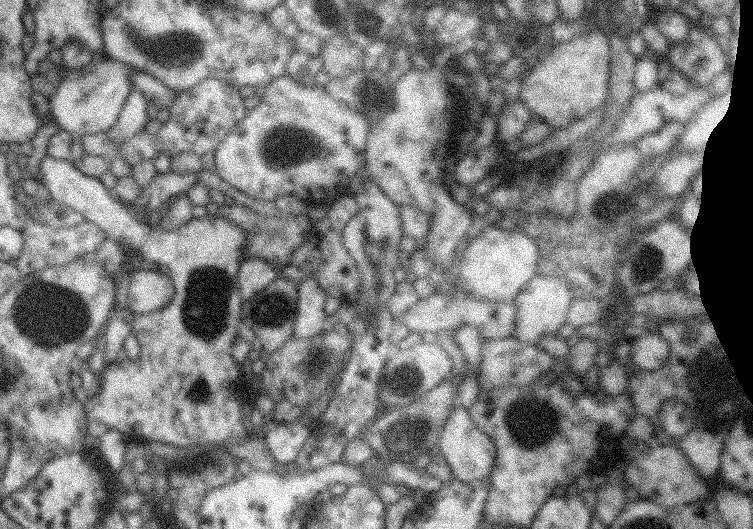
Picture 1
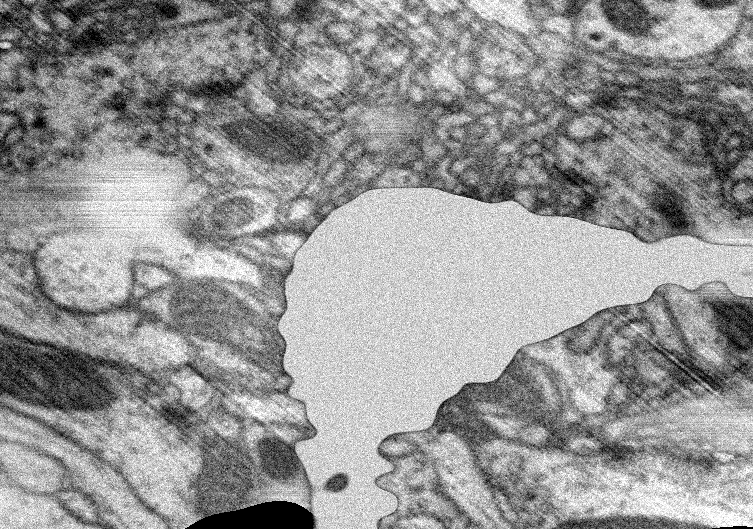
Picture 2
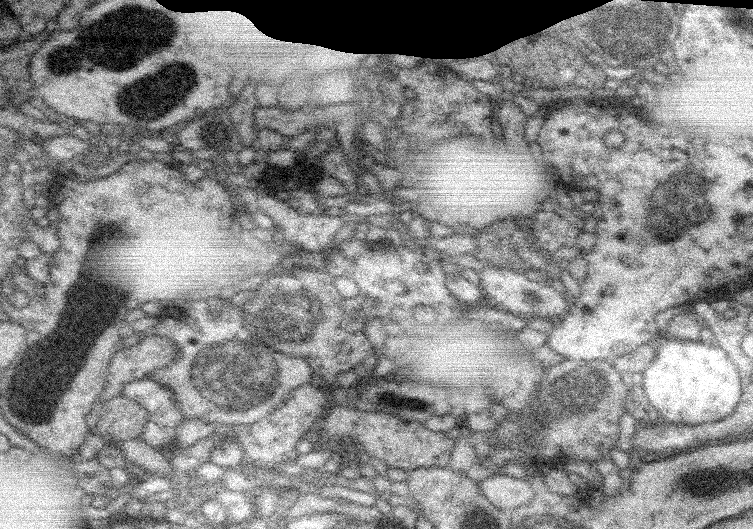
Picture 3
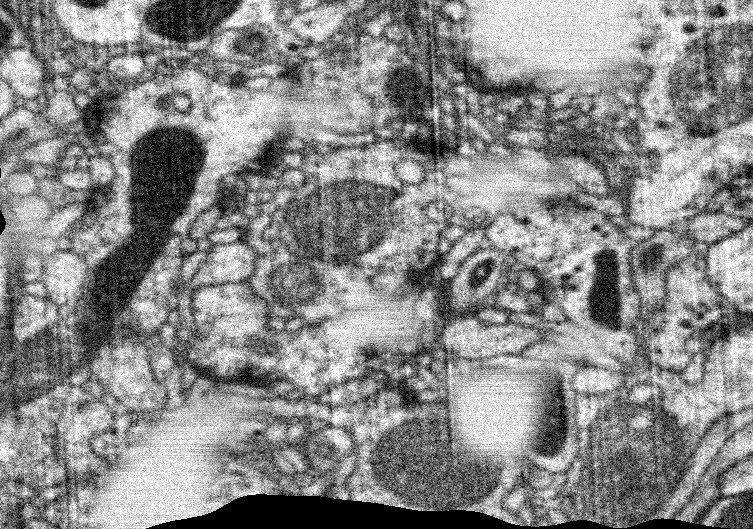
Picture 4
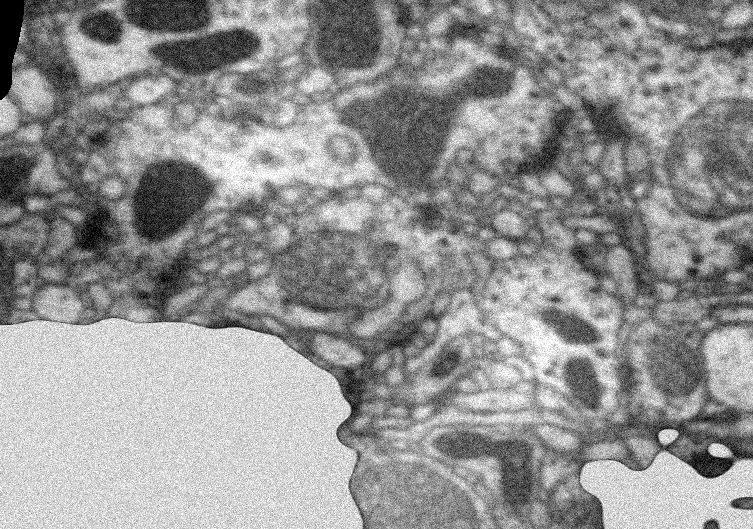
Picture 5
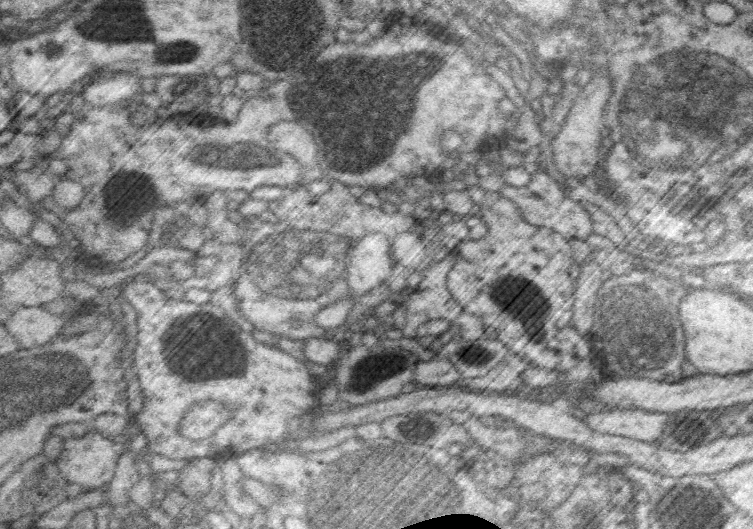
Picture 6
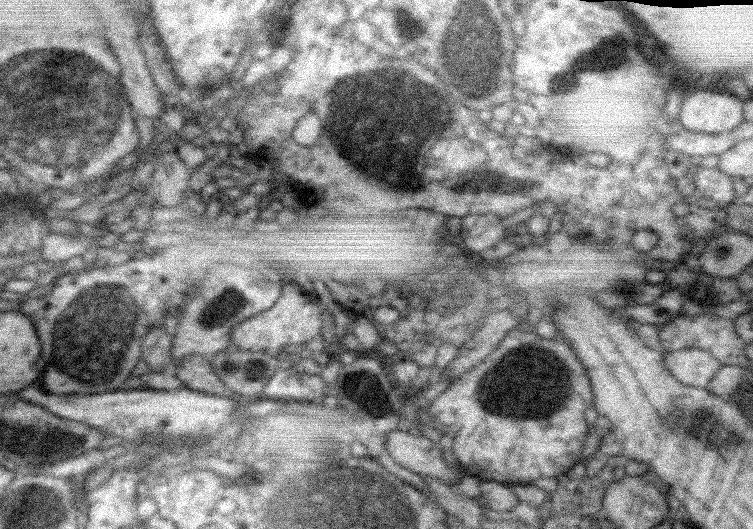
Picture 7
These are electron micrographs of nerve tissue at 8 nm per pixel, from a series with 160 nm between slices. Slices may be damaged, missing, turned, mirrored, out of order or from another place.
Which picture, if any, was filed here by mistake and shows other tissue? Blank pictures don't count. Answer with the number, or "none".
1

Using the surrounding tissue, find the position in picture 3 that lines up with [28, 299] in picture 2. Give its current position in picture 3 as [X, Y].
[742, 401]

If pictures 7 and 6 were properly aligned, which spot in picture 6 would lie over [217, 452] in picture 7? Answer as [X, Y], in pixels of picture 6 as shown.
[508, 441]

